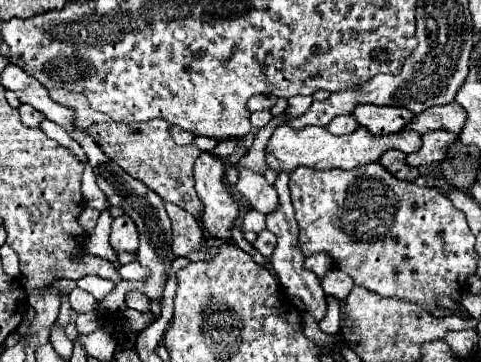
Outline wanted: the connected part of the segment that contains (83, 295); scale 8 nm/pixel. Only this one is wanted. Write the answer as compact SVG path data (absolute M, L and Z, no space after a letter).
M79 287L72 290L68 297L72 309L77 313L91 313L97 309L97 301L93 299L93 295Z

